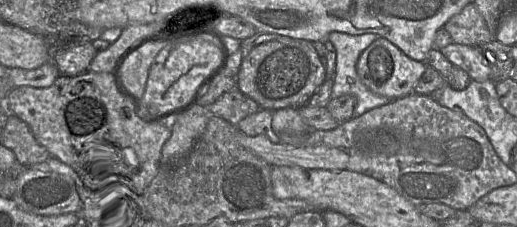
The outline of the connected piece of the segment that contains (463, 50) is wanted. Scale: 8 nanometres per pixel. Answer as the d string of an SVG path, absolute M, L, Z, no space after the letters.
M451 43L440 51L453 66L463 69L471 80L484 82L491 79L491 70L478 47Z

